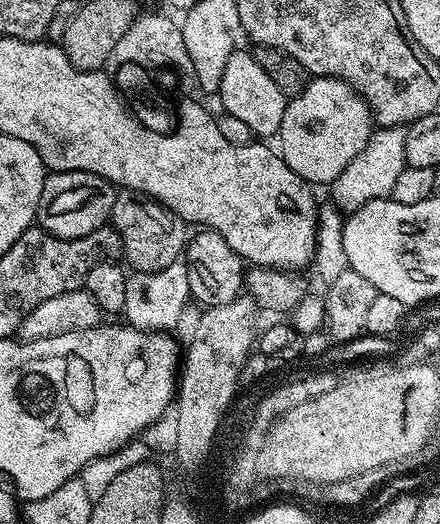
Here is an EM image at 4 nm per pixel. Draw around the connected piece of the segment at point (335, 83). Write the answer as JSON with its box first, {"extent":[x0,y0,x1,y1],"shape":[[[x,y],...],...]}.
{"extent":[278,76,374,185],"shape":[[[317,76],[297,96],[288,100],[278,133],[278,151],[286,166],[309,185],[331,185],[350,166],[350,162],[366,146],[374,131],[372,111],[368,103],[346,82],[333,76]]]}

